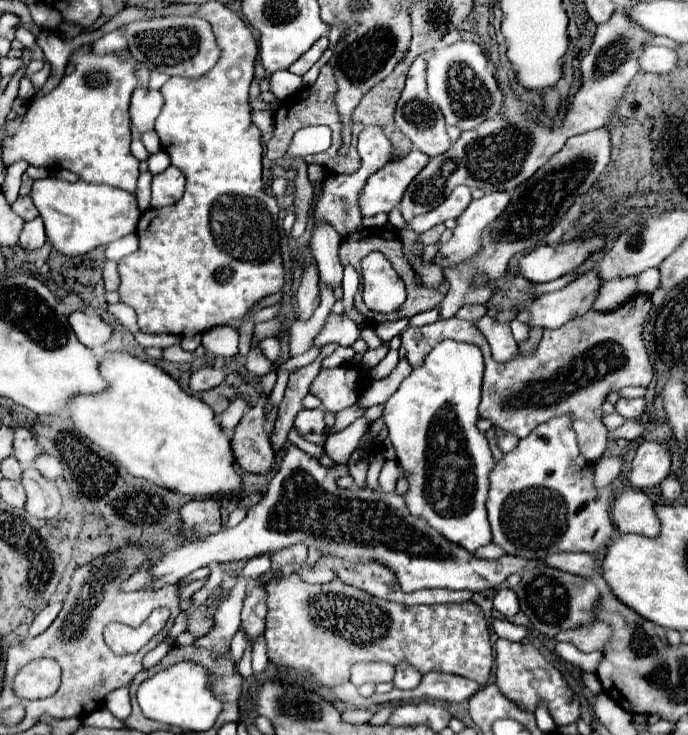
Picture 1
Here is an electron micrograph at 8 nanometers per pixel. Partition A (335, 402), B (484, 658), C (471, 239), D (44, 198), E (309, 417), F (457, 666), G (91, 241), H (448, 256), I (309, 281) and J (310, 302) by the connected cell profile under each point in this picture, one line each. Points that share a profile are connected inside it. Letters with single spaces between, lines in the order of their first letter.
A
B F
C H
D G
E
I J

